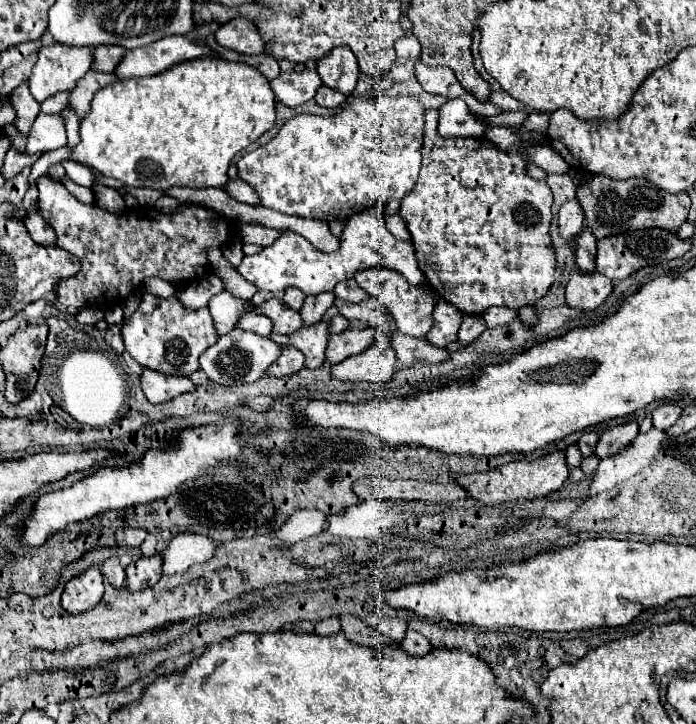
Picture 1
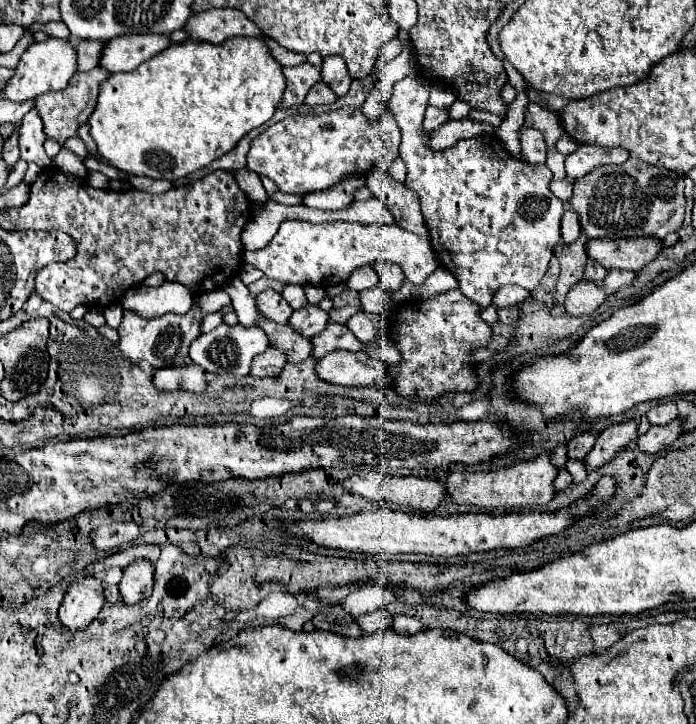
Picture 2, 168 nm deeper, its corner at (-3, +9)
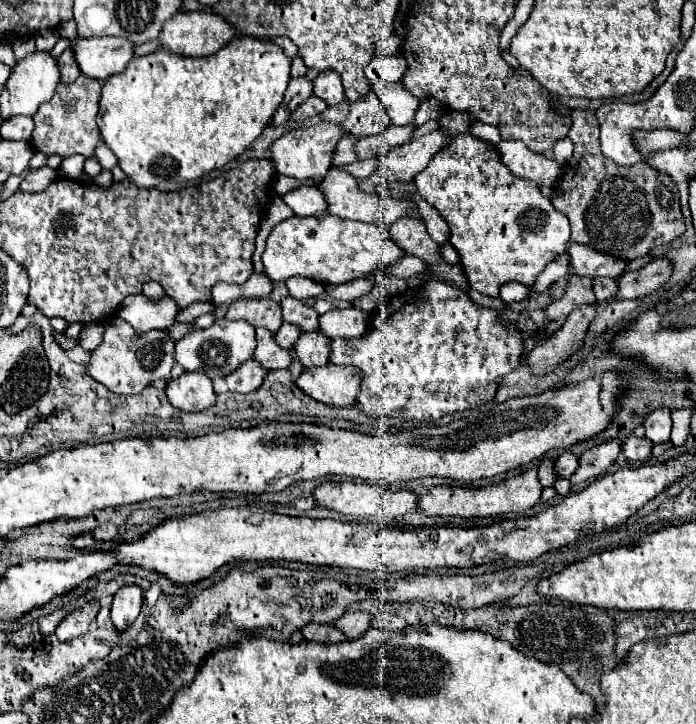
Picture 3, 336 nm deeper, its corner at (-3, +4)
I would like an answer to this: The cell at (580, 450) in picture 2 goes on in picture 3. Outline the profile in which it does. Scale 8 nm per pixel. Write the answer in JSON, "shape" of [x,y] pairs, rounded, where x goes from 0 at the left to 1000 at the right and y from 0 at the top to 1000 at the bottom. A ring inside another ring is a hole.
{"shape":[[[810,623],[802,634],[799,634],[799,656],[802,659],[819,659],[833,642],[833,631],[822,623]]]}

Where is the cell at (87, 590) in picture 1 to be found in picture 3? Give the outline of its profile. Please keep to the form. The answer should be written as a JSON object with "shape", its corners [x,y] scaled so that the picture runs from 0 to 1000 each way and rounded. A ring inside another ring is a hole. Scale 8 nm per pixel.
{"shape":[[[129,827],[126,833],[121,833],[115,841],[106,841],[103,847],[98,847],[89,860],[83,863],[80,869],[80,880],[86,885],[101,885],[101,883],[109,883],[115,877],[121,877],[129,863],[138,858],[138,849],[141,849],[141,841],[144,841],[144,833],[141,827]]]}

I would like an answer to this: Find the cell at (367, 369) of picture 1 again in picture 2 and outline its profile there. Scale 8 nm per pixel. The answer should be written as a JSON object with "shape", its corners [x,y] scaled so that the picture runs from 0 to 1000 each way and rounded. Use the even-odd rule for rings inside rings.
{"shape":[[[483,483],[457,497],[454,517],[471,530],[537,533],[552,517],[552,506],[523,486]]]}

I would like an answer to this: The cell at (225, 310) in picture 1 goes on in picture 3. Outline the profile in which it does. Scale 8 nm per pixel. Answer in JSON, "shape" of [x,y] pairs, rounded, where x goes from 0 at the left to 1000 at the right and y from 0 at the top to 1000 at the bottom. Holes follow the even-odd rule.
{"shape":[[[253,445],[250,449],[241,452],[244,465],[251,471],[259,470],[267,460],[276,460],[282,457],[282,452],[276,446],[259,446]]]}

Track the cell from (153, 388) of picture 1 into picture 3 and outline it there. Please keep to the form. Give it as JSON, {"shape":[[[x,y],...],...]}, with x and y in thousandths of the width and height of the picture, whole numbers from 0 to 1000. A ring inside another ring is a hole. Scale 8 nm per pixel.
{"shape":[[[293,512],[261,515],[256,523],[239,529],[236,543],[241,554],[261,568],[293,568],[310,557],[305,526],[293,518]]]}

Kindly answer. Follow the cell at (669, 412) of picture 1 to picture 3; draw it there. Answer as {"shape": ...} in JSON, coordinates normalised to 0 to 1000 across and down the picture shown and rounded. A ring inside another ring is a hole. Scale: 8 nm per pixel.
{"shape":[[[963,565],[937,568],[925,579],[925,593],[928,593],[928,604],[937,606],[940,612],[960,612],[963,609],[963,595],[966,595]]]}

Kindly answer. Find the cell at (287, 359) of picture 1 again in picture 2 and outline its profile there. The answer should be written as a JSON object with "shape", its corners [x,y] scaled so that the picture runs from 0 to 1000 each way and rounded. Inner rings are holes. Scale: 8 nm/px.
{"shape":[[[388,478],[379,489],[368,492],[368,497],[365,497],[362,508],[359,508],[359,519],[368,519],[368,522],[397,519],[408,508],[408,503],[411,503],[408,486],[402,486],[399,481],[391,481]]]}

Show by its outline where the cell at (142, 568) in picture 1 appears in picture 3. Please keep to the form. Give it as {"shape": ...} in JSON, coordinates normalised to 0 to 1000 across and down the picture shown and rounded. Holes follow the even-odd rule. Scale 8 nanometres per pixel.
{"shape":[[[178,808],[167,816],[161,830],[161,860],[167,869],[178,872],[204,844],[207,836],[207,816],[198,808]]]}

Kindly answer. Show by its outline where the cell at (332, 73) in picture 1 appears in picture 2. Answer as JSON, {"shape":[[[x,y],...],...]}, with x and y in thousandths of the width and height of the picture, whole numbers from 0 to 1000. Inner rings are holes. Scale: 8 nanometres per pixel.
{"shape":[[[468,77],[463,86],[463,113],[468,113],[486,133],[494,133],[506,108],[497,99],[497,88],[489,77]]]}

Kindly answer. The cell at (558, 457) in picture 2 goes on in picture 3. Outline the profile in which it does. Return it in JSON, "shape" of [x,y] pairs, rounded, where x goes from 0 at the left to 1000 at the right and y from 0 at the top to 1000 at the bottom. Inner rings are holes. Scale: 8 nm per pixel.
{"shape":[[[782,634],[779,642],[773,645],[773,662],[782,673],[787,670],[796,670],[799,664],[799,653],[796,653],[796,637],[793,634]]]}

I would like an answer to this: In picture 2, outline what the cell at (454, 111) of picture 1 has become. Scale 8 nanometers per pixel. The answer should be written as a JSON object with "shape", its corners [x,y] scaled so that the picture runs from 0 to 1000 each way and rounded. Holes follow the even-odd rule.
{"shape":[[[615,146],[612,149],[612,157],[609,157],[609,180],[612,182],[621,182],[632,171],[638,171],[641,166],[644,166],[644,152],[629,152],[624,146]]]}

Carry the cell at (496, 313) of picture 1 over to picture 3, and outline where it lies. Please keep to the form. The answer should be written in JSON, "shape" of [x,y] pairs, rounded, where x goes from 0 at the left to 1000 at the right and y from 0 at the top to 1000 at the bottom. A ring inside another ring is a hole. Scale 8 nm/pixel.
{"shape":[[[724,391],[721,396],[718,396],[718,413],[721,413],[721,419],[724,421],[730,421],[730,424],[736,424],[736,421],[741,421],[741,419],[750,419],[753,413],[759,413],[759,407],[761,407],[761,399],[759,396],[753,396],[753,394],[747,394],[747,391]]]}

